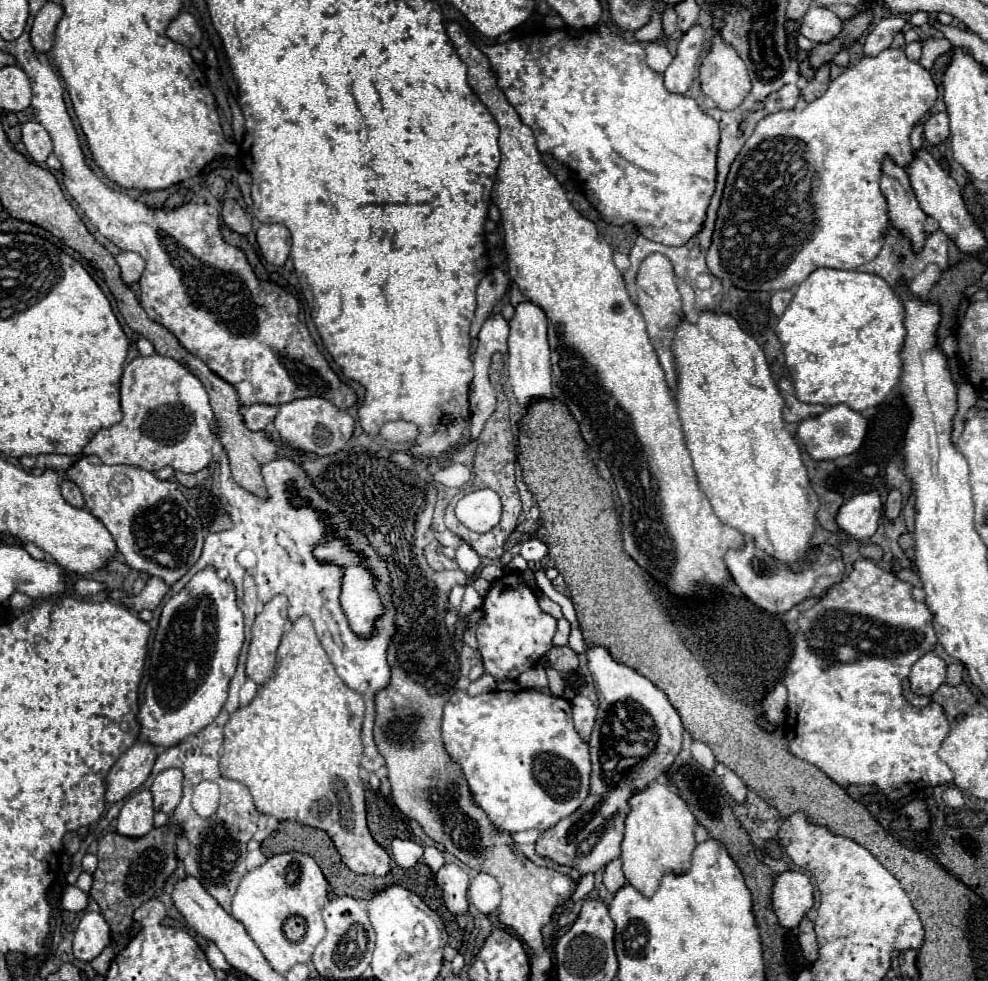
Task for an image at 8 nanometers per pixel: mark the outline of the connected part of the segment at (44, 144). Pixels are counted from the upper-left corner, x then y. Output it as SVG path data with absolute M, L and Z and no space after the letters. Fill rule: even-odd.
M35 121L23 123L21 131L23 131L23 143L27 147L27 153L33 157L35 163L43 165L45 159L49 157L49 153L53 151L53 143L51 143L49 133L43 129L43 125L39 125Z

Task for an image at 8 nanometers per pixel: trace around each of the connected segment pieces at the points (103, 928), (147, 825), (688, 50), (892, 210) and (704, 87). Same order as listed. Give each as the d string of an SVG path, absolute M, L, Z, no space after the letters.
M85 911L75 929L75 939L73 939L75 957L79 961L91 961L105 949L109 941L111 941L111 933L103 915Z
M149 789L133 793L119 811L117 831L125 837L143 837L153 829L153 799Z
M693 25L683 35L683 39L679 41L677 55L675 55L673 63L663 73L667 91L685 93L691 87L691 83L695 79L697 61L699 61L699 55L701 55L701 45L699 43L703 43L703 27Z
M891 159L883 161L881 191L887 199L887 211L889 211L891 225L897 231L901 231L903 237L907 237L911 241L911 249L915 253L921 251L923 243L925 243L923 223L925 223L927 215L915 199L907 171L897 167Z
M715 35L711 51L699 64L698 73L702 92L723 111L739 107L751 91L751 77L745 61L731 45L723 43L721 35Z

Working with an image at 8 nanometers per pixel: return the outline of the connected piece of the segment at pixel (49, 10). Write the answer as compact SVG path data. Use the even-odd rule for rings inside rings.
M47 1L41 11L37 13L33 27L31 27L31 45L39 53L47 53L53 47L53 35L59 19L63 17L63 7L57 3Z

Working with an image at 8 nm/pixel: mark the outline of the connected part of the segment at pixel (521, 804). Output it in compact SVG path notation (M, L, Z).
M459 689L445 705L441 737L451 759L461 765L475 803L487 813L499 833L517 833L527 829L545 831L577 811L589 795L589 745L575 731L571 703L563 697L545 695L535 689L517 693L489 691L471 697Z

